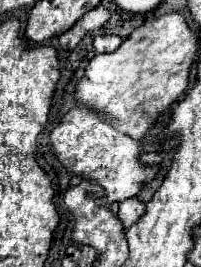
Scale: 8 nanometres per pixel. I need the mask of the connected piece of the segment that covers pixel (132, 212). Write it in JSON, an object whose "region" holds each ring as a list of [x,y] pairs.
{"region":[[[136,197],[126,199],[126,201],[120,203],[118,219],[124,225],[124,231],[126,231],[126,227],[132,227],[140,217],[142,217],[142,203]]]}

